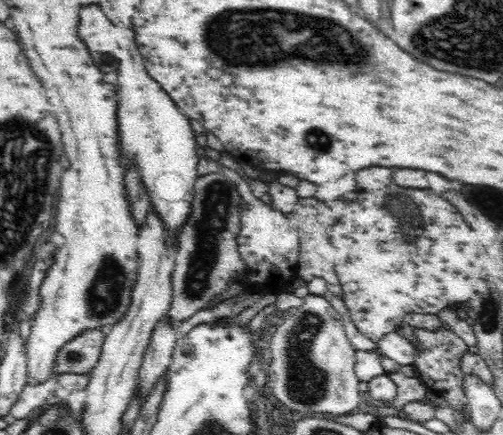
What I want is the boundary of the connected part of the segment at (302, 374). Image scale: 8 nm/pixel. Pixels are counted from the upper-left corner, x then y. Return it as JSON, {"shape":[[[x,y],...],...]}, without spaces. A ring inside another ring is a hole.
{"shape":[[[308,293],[302,298],[302,305],[294,308],[282,324],[271,328],[269,347],[272,362],[266,365],[267,384],[272,387],[274,396],[292,412],[308,413],[329,412],[330,414],[348,414],[360,406],[359,380],[354,372],[356,350],[344,333],[344,325],[336,320],[336,310],[321,295]]]}

